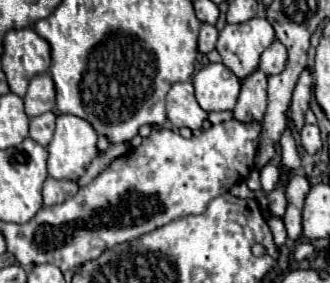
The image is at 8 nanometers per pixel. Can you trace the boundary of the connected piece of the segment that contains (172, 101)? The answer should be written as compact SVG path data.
M190 81L172 85L172 89L166 95L166 111L168 111L168 121L178 129L188 127L196 131L208 117L208 113L198 105Z

